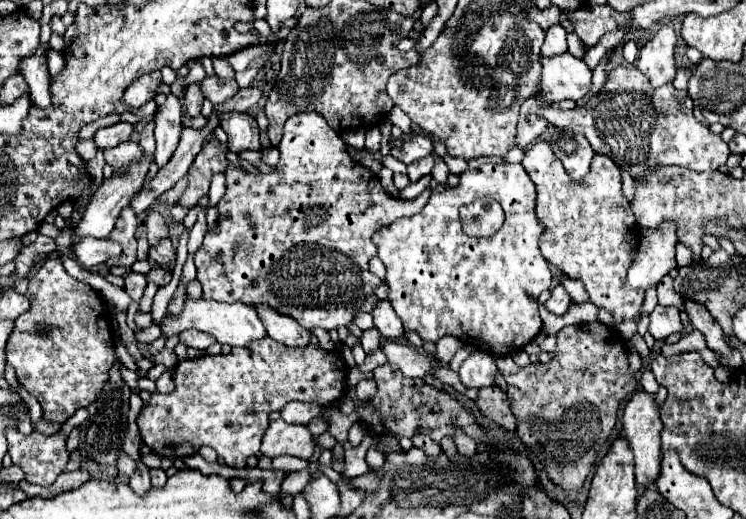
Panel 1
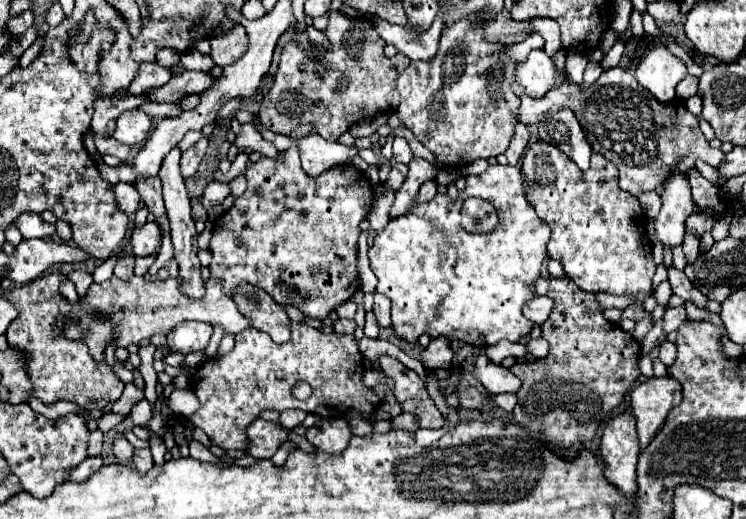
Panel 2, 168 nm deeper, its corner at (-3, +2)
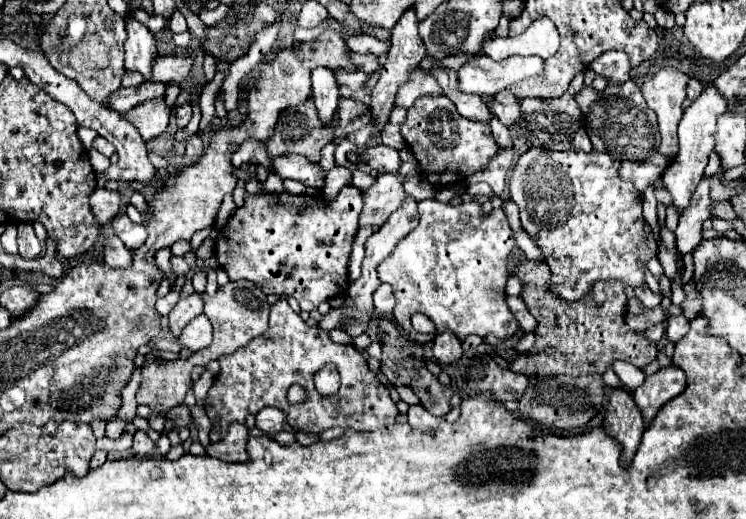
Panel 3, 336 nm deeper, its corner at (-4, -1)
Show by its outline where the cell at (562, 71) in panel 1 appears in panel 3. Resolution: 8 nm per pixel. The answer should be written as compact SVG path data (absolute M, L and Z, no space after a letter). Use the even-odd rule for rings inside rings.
M478 54L464 62L456 72L458 90L478 96L494 96L508 84L520 82L522 78L532 78L542 74L542 60L538 56L512 56L500 62Z

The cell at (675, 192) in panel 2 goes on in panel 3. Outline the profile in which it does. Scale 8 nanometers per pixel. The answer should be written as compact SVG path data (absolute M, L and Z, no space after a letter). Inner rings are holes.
M714 84L706 86L704 92L696 98L696 102L692 102L678 126L678 138L680 138L680 152L678 152L678 160L666 168L664 172L664 186L666 190L672 194L674 198L674 208L678 212L684 212L686 204L690 204L690 196L694 192L694 188L698 186L698 182L702 180L704 168L708 164L710 154L714 152L714 132L716 132L716 120L718 116L722 116L722 112L728 110L728 104L724 100L724 96L718 92L718 88Z

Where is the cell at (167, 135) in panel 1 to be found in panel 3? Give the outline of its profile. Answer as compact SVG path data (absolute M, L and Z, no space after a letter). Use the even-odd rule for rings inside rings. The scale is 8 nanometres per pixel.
M192 294L188 298L180 298L176 308L170 312L170 334L174 338L178 338L184 330L184 326L196 318L198 314L202 314L202 298L198 294Z

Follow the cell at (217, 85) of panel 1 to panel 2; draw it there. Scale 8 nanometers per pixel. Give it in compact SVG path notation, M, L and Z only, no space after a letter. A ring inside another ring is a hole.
M185 71L181 75L171 77L169 83L165 83L161 89L157 89L157 93L149 93L151 101L181 101L183 97L197 93L201 95L205 89L209 89L215 83L215 77L211 73L205 71Z

